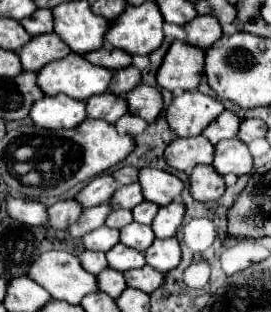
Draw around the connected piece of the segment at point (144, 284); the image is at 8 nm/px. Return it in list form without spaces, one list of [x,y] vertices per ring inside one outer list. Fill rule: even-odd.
[[[145,265],[141,269],[131,269],[125,275],[125,281],[127,281],[127,287],[133,287],[133,289],[141,289],[145,293],[153,293],[161,283],[163,283],[163,273],[155,271],[153,267]]]

